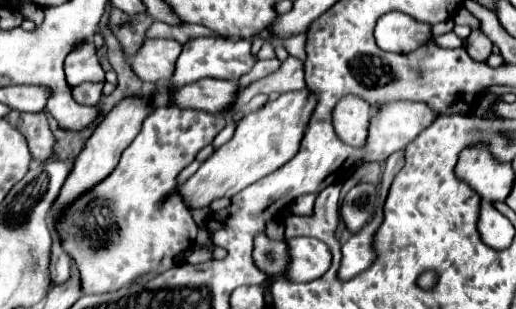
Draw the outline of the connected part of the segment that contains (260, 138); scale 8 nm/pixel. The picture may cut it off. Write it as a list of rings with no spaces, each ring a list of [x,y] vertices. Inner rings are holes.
[[[301,89],[283,93],[275,101],[267,101],[261,109],[247,113],[237,123],[233,139],[219,147],[185,185],[179,185],[179,193],[183,195],[185,205],[201,209],[207,207],[213,199],[233,197],[257,179],[263,179],[283,167],[289,159],[293,159],[293,155],[297,155],[315,105],[317,97],[309,89]]]

